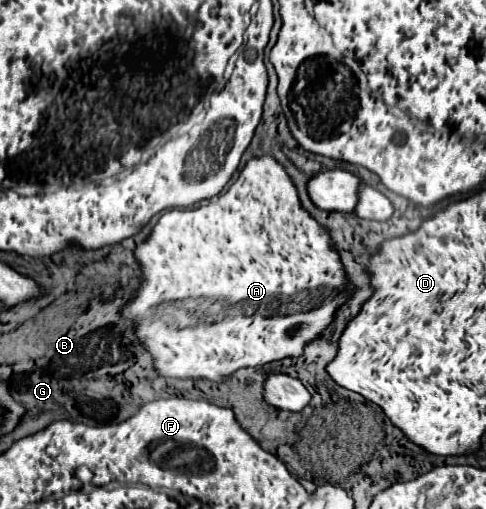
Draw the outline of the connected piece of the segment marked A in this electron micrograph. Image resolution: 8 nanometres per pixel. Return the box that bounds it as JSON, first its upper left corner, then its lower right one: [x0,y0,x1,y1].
[123,154,355,382]

